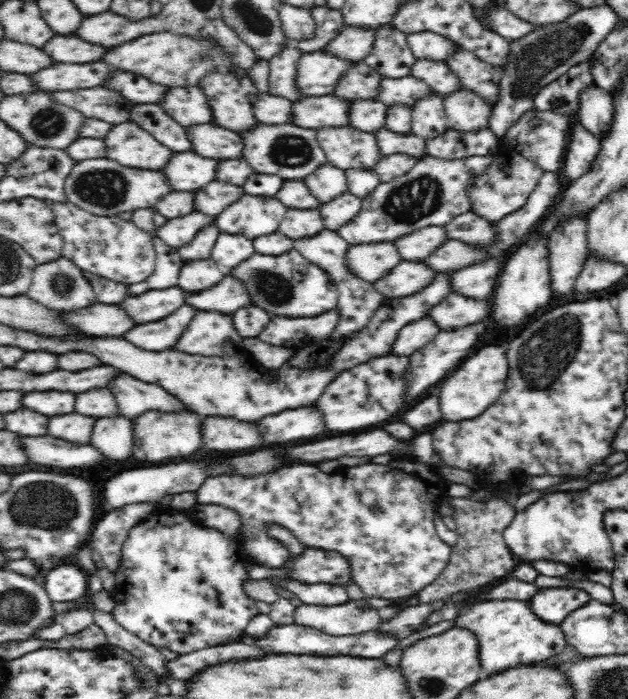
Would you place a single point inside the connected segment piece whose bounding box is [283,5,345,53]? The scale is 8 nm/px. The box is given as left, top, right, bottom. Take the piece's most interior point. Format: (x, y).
(329, 22)

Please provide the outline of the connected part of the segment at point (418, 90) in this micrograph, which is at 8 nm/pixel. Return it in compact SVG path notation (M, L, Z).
M412 75L402 78L383 77L376 101L382 102L386 106L400 105L411 108L432 92L434 91L428 84Z

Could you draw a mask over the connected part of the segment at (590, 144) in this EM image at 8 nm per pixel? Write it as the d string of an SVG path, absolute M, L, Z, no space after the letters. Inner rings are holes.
M580 122L574 124L569 134L569 143L562 168L570 180L574 181L588 172L589 166L600 152L600 143L601 140L592 132L584 129Z

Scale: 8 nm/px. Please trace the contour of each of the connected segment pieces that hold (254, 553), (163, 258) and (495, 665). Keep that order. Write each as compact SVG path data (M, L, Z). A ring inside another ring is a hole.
M398 460L396 464L361 464L343 468L340 472L326 474L316 466L296 464L282 468L278 472L264 472L258 476L220 475L207 478L196 491L197 504L222 505L240 513L239 534L244 541L244 549L254 564L263 568L282 569L290 560L290 551L282 542L268 537L265 524L275 523L286 527L305 546L336 551L350 561L353 582L367 597L386 599L400 606L420 590L438 579L448 564L452 547L437 535L434 529L434 512L438 508L440 496L446 495L448 482L428 463ZM342 474L348 484L342 484ZM372 490L376 494L374 506L366 506L361 501L362 492Z
M155 235L152 241L156 249L154 272L146 280L128 285L130 288L128 292L132 296L148 290L164 290L164 288L178 286L180 269L183 265L178 249L170 248Z
M492 600L464 607L454 627L470 630L479 643L478 655L484 671L498 673L518 664L538 663L554 658L566 646L559 624L546 623L531 608L531 600Z

